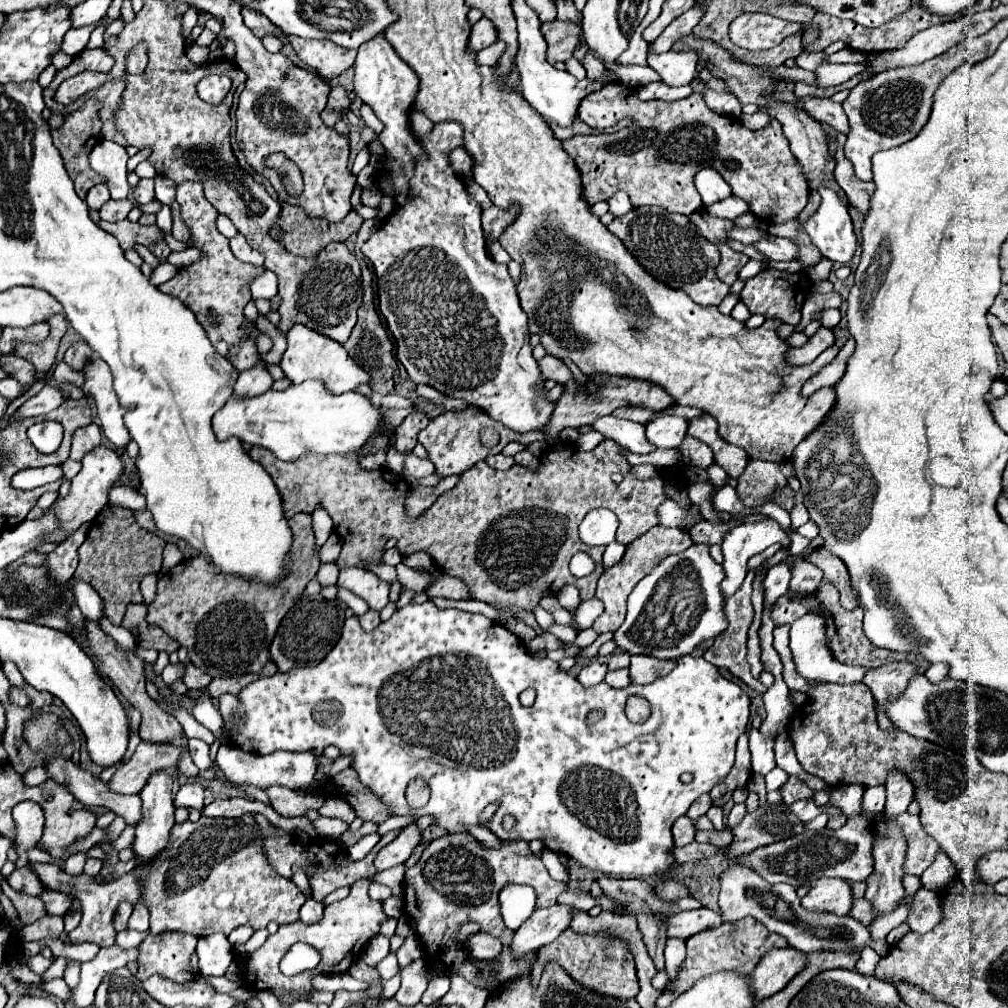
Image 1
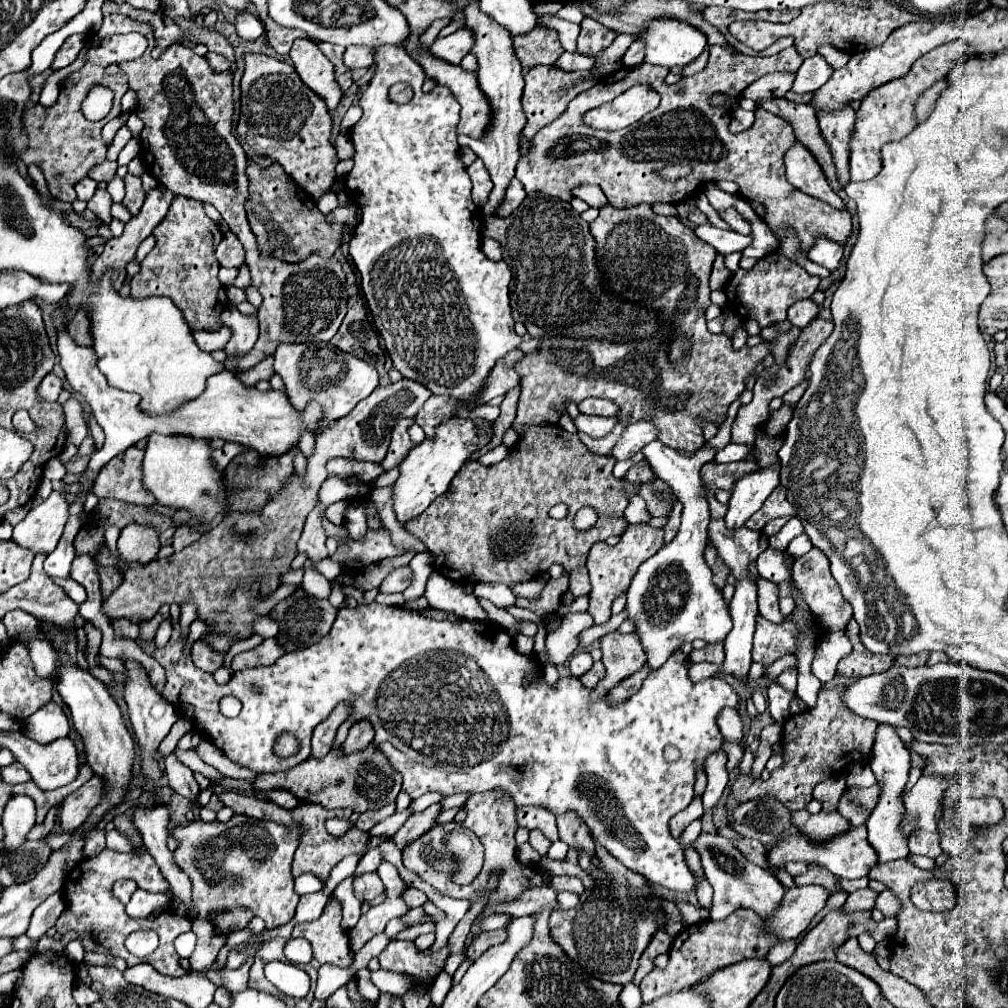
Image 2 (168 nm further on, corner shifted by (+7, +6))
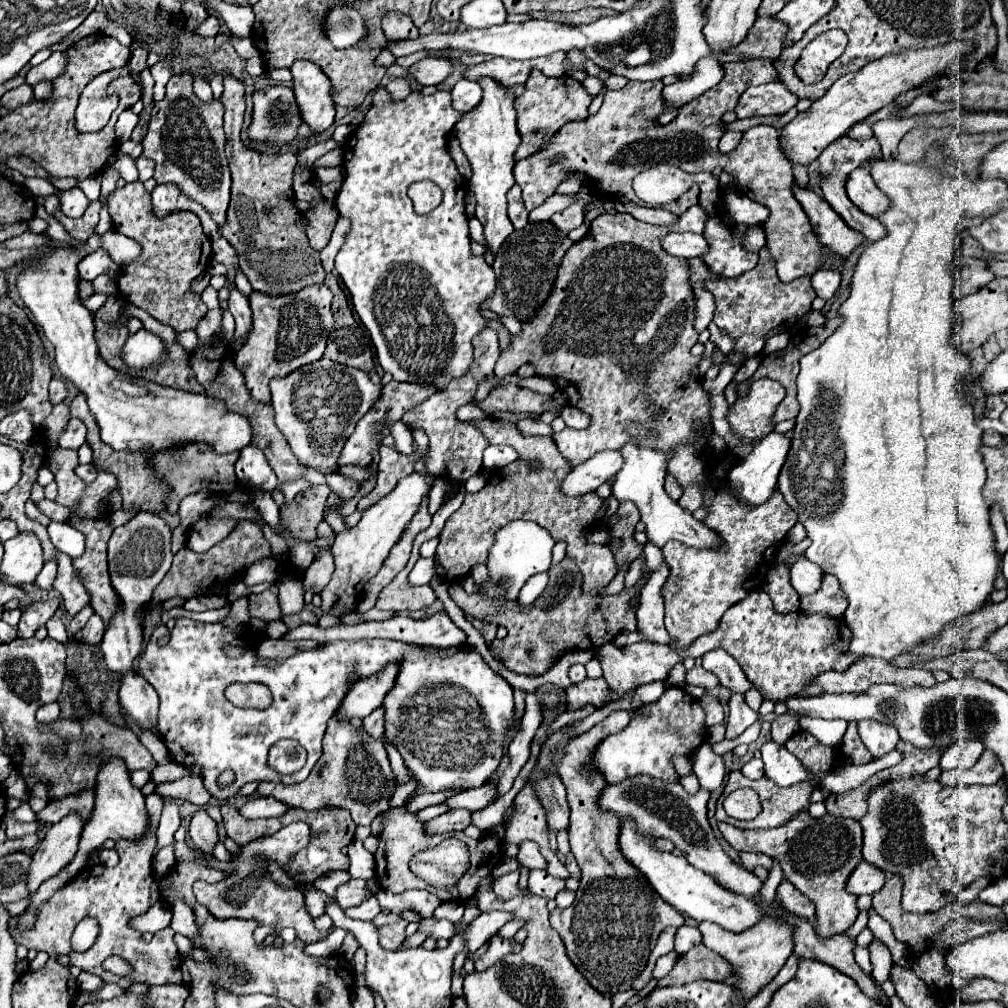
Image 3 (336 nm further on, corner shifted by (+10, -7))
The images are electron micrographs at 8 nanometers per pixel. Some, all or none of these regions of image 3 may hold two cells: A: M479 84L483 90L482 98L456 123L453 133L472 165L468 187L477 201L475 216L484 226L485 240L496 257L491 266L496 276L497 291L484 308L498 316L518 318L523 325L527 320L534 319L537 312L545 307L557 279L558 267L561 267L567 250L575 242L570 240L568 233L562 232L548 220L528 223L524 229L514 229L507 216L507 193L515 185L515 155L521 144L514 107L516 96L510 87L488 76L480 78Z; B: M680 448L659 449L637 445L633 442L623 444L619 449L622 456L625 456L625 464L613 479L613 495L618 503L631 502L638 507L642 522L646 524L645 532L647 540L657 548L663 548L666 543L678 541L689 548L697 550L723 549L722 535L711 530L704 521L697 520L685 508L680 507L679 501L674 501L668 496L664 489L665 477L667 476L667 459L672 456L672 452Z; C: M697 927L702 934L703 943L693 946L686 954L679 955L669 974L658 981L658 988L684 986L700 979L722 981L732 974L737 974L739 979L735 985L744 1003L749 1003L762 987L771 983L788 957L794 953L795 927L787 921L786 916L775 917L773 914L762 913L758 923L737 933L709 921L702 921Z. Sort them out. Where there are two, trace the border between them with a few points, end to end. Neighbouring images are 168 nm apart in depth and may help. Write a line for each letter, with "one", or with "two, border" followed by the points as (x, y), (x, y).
A: two, border (515, 229), (502, 242), (493, 253)
B: one
C: two, border (702, 943), (728, 961), (735, 968), (735, 973)

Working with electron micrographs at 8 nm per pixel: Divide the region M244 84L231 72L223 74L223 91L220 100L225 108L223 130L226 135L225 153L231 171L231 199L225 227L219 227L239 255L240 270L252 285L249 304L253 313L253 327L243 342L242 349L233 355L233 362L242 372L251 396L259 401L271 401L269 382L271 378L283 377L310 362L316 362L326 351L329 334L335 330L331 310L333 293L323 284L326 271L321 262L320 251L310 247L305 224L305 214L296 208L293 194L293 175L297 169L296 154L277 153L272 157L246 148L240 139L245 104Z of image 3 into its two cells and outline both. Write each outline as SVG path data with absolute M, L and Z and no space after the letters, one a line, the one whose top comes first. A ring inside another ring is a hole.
M224 72L220 100L225 108L223 130L226 135L225 153L231 171L231 199L225 227L219 227L220 234L238 251L240 270L246 275L253 291L274 296L321 284L327 273L320 251L310 247L305 214L294 204L296 199L292 185L297 171L296 154L285 152L271 157L243 145L240 130L246 108L244 95L244 84L231 72Z
M323 283L274 296L260 291L251 292L249 304L253 313L253 327L242 349L233 355L233 362L237 370L242 372L255 400L271 401L271 378L286 376L298 367L323 357L329 334L335 330L332 299L332 291Z

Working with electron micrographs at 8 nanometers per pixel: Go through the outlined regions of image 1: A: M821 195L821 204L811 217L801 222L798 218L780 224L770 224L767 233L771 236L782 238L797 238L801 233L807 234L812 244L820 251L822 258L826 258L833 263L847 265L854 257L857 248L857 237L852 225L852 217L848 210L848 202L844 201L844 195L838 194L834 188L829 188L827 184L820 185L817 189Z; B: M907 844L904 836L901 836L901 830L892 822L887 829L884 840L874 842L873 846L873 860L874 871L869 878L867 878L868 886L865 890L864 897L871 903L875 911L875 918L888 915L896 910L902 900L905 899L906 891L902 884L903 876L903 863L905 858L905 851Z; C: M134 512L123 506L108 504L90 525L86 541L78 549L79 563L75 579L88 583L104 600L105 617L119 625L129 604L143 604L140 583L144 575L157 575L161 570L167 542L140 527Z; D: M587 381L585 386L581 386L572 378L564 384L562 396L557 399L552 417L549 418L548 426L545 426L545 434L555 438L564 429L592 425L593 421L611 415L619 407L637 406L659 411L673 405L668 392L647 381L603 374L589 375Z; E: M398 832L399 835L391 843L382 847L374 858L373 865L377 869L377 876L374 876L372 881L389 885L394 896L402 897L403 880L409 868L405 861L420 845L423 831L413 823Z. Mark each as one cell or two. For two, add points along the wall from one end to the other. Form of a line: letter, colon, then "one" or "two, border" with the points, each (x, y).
A: one
B: one
C: one
D: one
E: two, border (404, 862), (390, 867), (377, 872)

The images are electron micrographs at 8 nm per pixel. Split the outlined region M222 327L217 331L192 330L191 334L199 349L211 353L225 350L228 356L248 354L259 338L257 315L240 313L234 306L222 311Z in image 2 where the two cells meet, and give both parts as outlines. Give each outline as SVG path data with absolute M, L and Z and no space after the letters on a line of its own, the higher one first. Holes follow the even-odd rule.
M228 306L222 311L222 326L231 330L231 338L224 350L228 356L248 354L259 338L259 323L257 315L240 313L234 306Z
M222 326L217 331L209 332L209 330L192 330L191 334L199 349L211 353L216 350L224 350L229 339L231 338L231 330Z

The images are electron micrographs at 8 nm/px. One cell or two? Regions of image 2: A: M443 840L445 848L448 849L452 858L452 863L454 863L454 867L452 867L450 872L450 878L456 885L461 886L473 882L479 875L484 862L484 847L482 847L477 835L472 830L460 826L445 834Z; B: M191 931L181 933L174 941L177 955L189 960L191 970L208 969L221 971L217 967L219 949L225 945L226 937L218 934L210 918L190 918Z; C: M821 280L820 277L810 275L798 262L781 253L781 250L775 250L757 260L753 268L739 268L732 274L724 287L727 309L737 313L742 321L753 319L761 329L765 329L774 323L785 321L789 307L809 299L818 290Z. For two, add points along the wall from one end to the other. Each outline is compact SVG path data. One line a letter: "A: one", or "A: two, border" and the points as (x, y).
A: one
B: two, border (192, 930), (196, 936), (196, 943), (188, 959)
C: one

